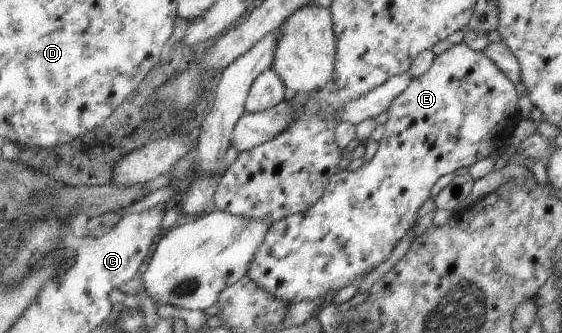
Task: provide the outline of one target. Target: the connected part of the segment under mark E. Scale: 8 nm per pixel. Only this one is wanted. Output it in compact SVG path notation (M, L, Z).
M464 41L460 44L455 44L452 48L439 54L433 62L432 68L429 69L424 76L414 79L411 85L395 99L393 105L388 111L388 120L384 124L386 127L385 137L380 141L379 147L372 157L372 160L361 166L358 170L347 171L339 169L338 172L330 179L326 193L319 201L308 209L306 212L298 213L281 221L275 222L267 232L267 239L263 241L263 247L259 247L258 254L255 255L255 261L249 267L249 275L255 283L259 283L259 287L263 287L265 291L271 291L271 295L287 301L287 303L299 303L301 301L318 301L318 304L324 297L327 297L331 291L341 291L345 289L349 283L353 283L355 279L361 280L361 275L367 275L381 263L385 263L389 259L389 255L395 251L395 247L399 245L399 241L407 235L407 231L411 231L417 220L419 219L419 209L423 207L423 203L431 197L431 189L435 187L435 183L449 173L456 173L461 170L461 167L470 168L475 162L485 159L491 151L498 151L502 147L506 147L511 131L514 130L515 124L522 118L515 105L517 95L515 89L511 85L511 80L507 79L506 75L491 63L490 59L481 51L475 51L471 46L468 46Z

